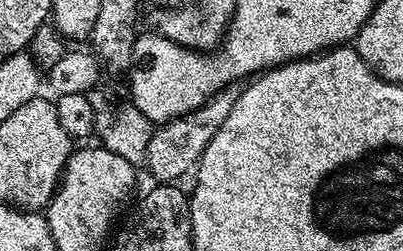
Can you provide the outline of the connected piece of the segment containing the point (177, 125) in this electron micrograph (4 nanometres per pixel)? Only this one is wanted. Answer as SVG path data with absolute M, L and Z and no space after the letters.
M223 86L201 108L195 108L183 116L172 117L167 122L162 122L152 132L150 142L147 144L145 161L146 164L156 165L153 173L158 182L171 183L180 180L179 177L198 164L209 140L221 129L221 124L225 123L226 116L233 109L238 94L236 86Z

